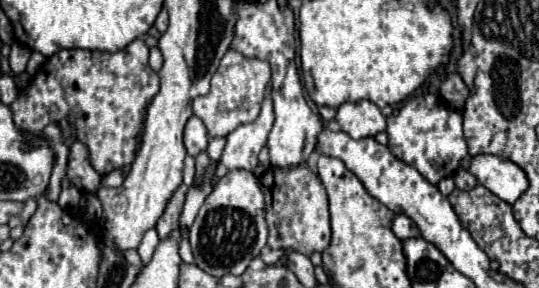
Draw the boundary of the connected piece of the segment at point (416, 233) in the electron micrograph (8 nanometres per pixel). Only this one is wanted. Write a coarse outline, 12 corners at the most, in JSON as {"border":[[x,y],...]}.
{"border":[[396,215],[392,231],[398,239],[420,237],[406,215]]}

